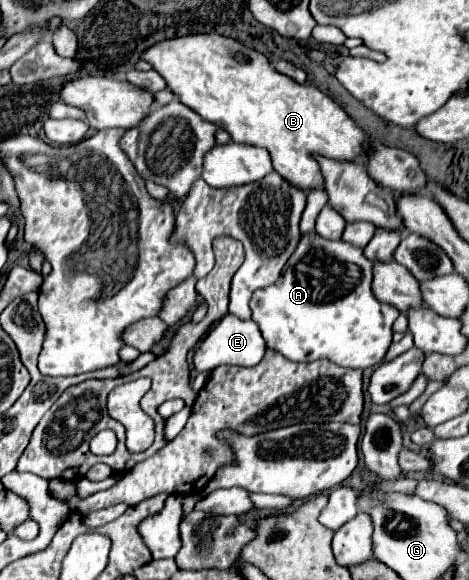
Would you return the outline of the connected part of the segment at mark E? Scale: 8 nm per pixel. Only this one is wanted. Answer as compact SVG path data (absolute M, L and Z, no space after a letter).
M228 313L212 327L212 331L202 339L200 347L194 351L194 367L196 367L196 371L212 371L214 367L224 365L224 363L252 367L252 365L260 363L260 359L264 357L264 349L266 349L266 343L262 339L256 323L252 319L244 321L244 319Z

